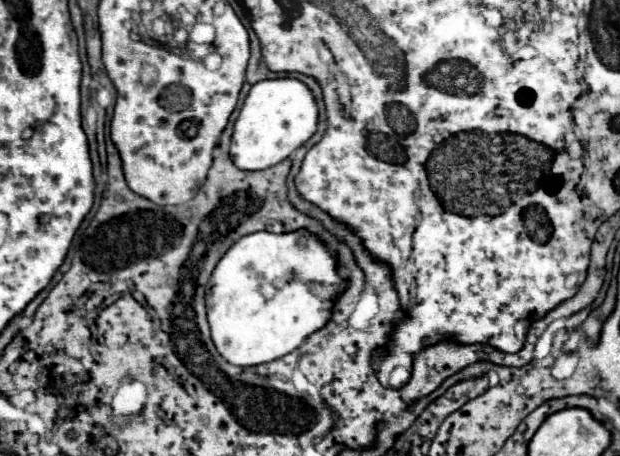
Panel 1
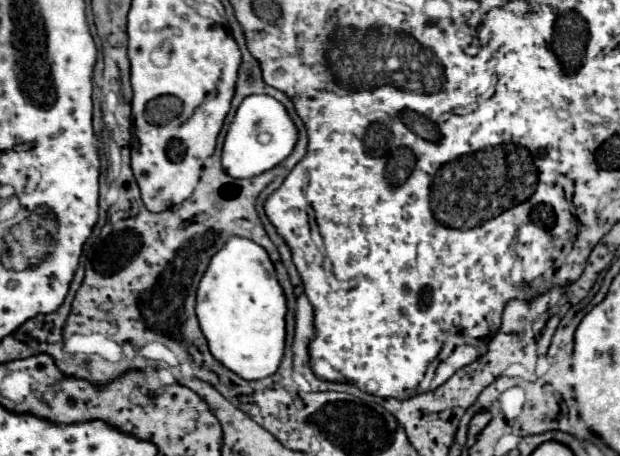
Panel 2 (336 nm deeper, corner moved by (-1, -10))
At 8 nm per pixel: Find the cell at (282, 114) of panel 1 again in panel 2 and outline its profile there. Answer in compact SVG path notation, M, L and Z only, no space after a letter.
M254 94L244 98L244 102L236 110L234 122L230 124L226 134L222 150L222 166L232 178L254 178L272 170L276 164L288 158L296 142L298 142L298 128L294 126L286 108L272 96Z

